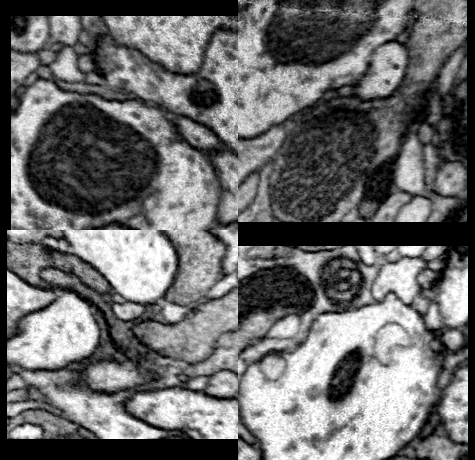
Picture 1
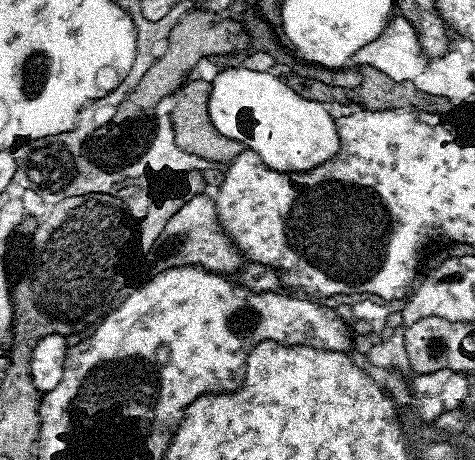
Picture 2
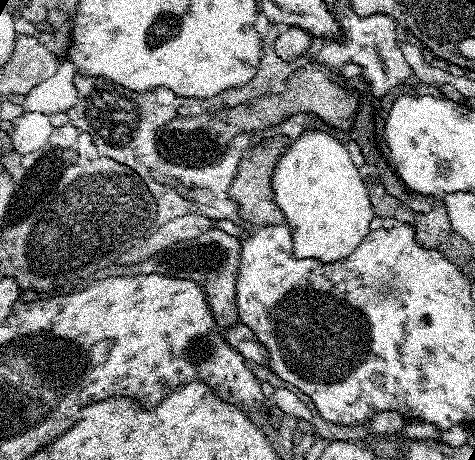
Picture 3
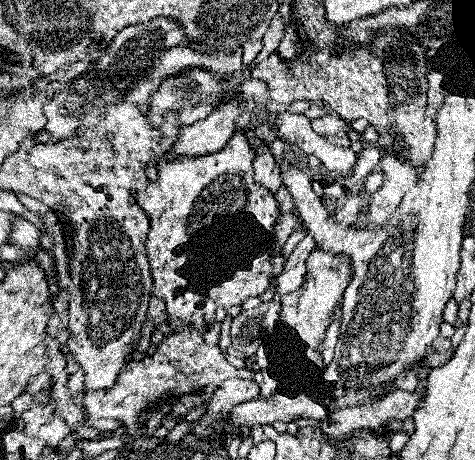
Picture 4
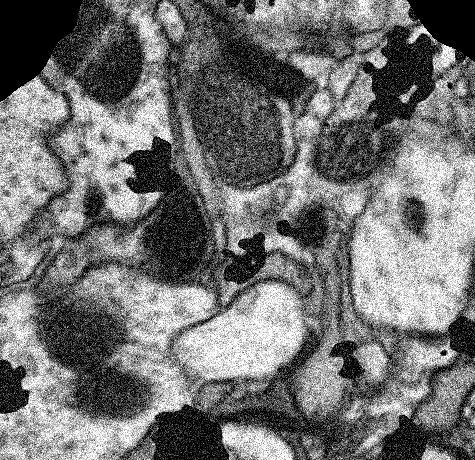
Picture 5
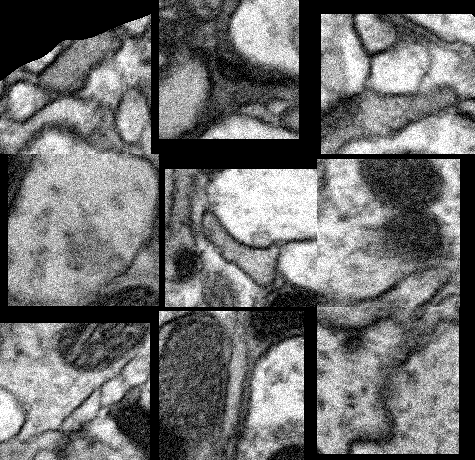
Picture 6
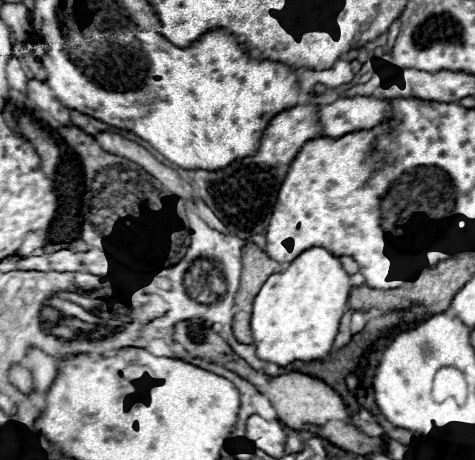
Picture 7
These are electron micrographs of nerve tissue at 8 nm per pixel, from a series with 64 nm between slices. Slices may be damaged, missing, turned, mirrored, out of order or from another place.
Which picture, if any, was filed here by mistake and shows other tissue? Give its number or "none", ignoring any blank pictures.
4

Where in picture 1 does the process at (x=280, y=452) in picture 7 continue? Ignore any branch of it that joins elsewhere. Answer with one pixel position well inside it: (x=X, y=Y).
(x=227, y=383)

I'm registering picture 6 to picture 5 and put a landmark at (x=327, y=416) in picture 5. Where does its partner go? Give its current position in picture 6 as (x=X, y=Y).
(x=182, y=66)

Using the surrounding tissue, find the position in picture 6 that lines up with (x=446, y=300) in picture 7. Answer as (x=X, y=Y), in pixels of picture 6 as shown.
(x=373, y=93)

